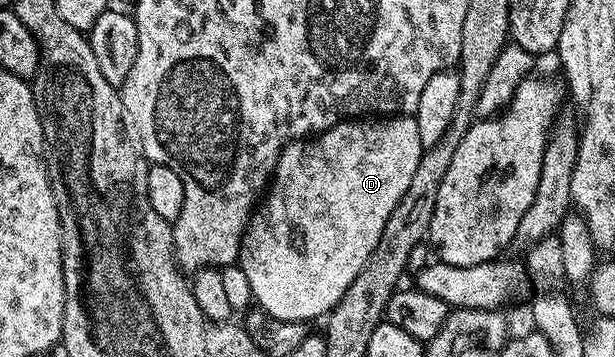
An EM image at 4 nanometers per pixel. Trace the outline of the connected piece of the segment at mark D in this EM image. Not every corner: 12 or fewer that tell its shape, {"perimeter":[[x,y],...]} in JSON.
{"perimeter":[[413,116],[288,142],[239,245],[254,305],[322,319],[424,147]]}

